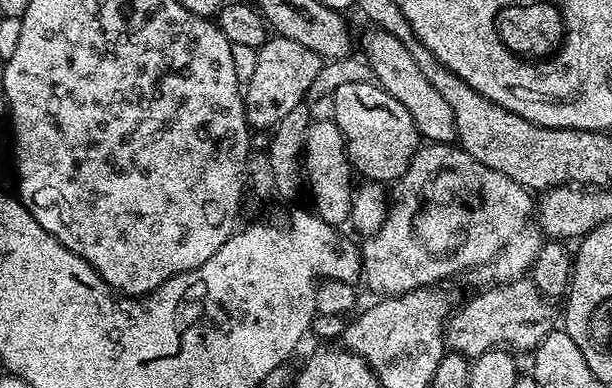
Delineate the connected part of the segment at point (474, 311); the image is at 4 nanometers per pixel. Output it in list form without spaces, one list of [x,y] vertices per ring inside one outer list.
[[[516,280],[497,286],[497,290],[487,290],[477,298],[471,298],[463,307],[452,313],[447,320],[445,331],[445,342],[456,354],[463,354],[467,359],[474,360],[481,357],[487,350],[498,350],[500,348],[510,348],[512,351],[519,350],[534,351],[535,347],[545,340],[545,336],[551,330],[556,329],[557,314],[552,299],[545,298],[541,292],[529,280]]]

